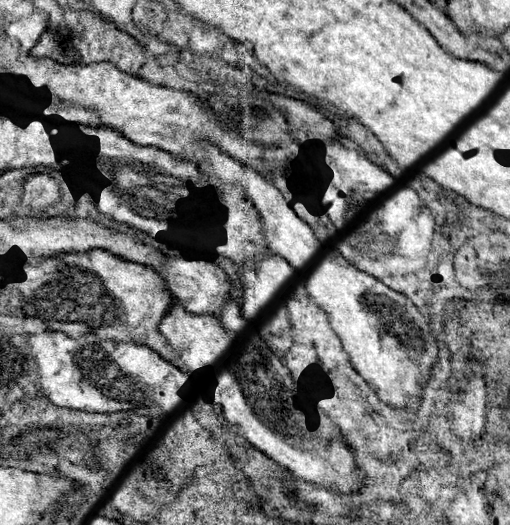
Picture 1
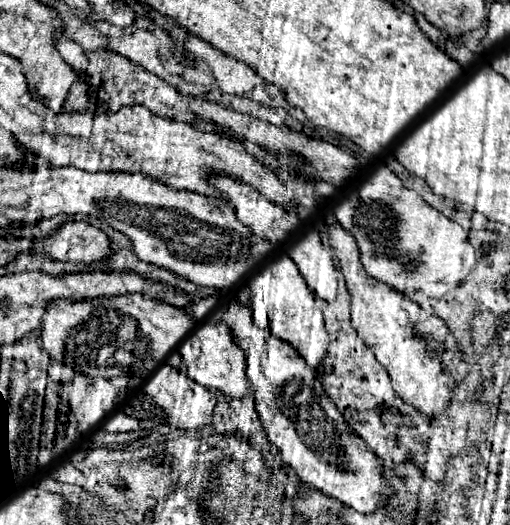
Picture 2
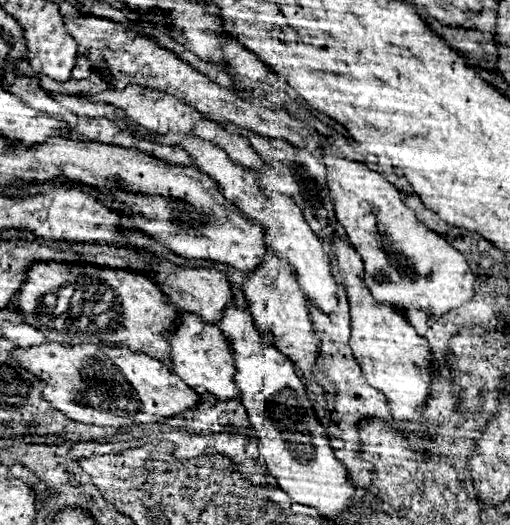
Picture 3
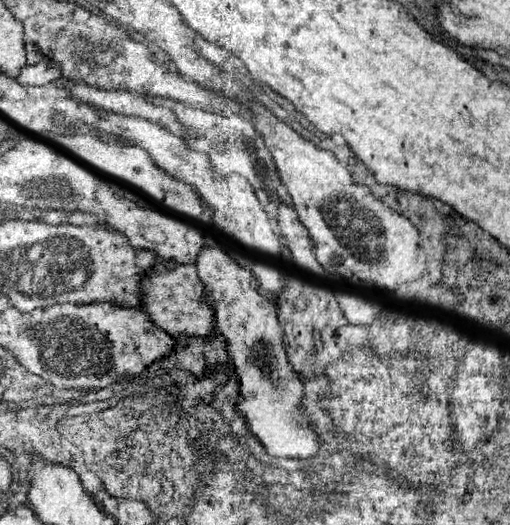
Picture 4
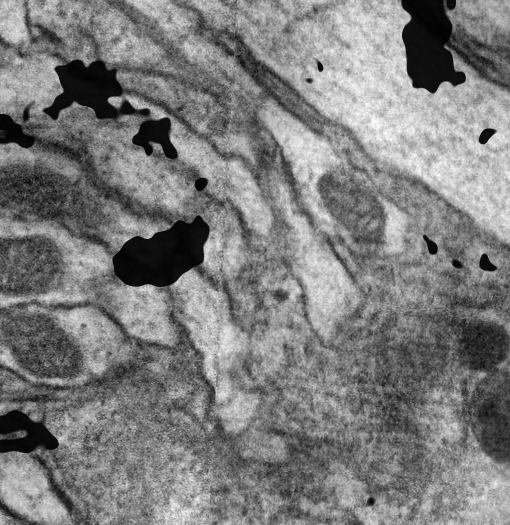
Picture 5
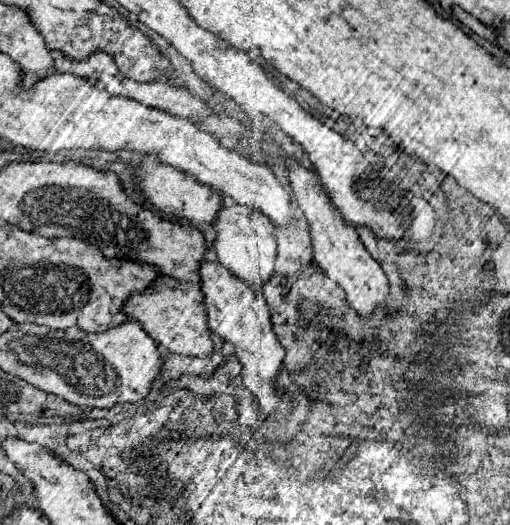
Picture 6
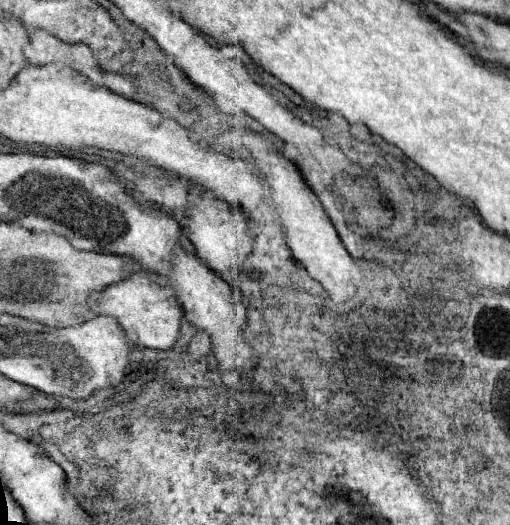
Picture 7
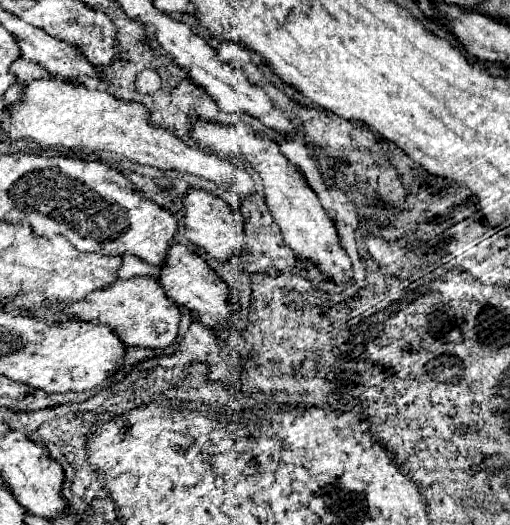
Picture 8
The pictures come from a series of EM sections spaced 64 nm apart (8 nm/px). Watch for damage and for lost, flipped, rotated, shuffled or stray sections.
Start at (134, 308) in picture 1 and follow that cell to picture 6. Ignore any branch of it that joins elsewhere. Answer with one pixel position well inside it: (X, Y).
(62, 284)

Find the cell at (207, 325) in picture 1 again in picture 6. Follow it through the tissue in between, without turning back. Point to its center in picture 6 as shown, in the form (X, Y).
(172, 312)

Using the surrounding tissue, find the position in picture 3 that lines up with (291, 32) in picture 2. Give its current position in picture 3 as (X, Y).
(301, 21)

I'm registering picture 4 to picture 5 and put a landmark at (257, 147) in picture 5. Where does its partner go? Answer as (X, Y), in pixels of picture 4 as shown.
(257, 167)

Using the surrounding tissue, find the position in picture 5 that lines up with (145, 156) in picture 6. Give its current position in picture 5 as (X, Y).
(118, 139)

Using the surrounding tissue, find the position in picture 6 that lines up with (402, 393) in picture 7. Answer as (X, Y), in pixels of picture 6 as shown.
(426, 394)

